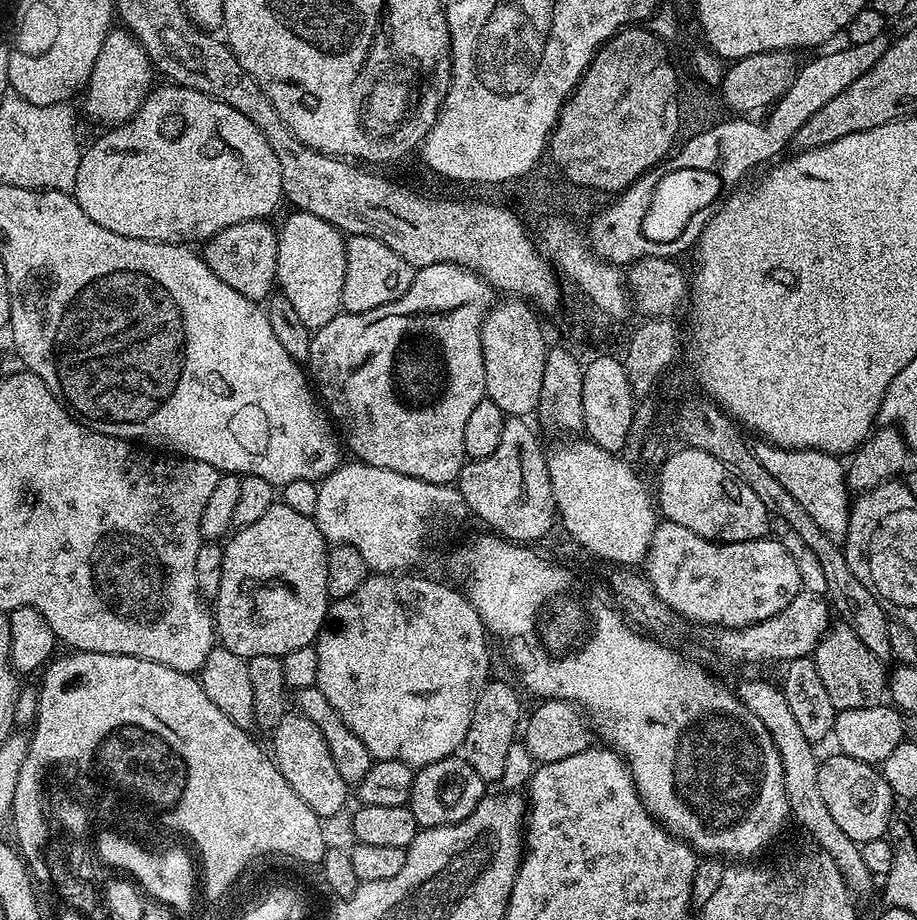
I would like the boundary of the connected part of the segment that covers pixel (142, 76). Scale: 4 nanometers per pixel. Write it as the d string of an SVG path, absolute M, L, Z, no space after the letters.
M123 27L111 29L102 42L102 50L98 53L98 62L94 62L94 70L88 79L88 87L82 93L84 112L92 120L103 126L124 124L142 106L142 102L152 91L154 81L154 64L140 41Z

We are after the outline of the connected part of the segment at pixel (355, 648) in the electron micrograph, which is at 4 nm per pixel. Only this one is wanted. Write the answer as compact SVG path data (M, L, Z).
M369 574L366 582L341 600L332 600L328 609L328 618L316 637L315 649L318 654L318 678L316 687L326 694L330 706L338 710L342 722L362 738L366 750L370 750L373 761L397 760L413 766L423 766L430 762L438 762L447 756L455 756L464 747L466 730L470 730L470 718L474 718L474 706L480 697L480 691L489 683L488 676L488 640L486 631L478 610L468 600L467 595L459 587L451 583L439 584L436 580L427 580L424 574Z

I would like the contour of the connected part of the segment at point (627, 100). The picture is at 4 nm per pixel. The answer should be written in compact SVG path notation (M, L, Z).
M625 26L597 50L572 95L565 100L550 137L550 156L552 152L556 163L553 165L579 188L596 194L619 194L661 163L660 154L668 147L675 125L672 72L668 72L668 64L664 64L660 42L652 40L652 31L647 27Z

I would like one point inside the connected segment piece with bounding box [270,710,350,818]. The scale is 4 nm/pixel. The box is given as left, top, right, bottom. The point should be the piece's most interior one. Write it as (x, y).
(300, 753)

